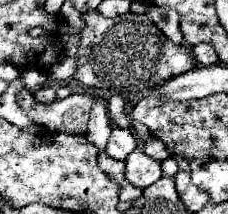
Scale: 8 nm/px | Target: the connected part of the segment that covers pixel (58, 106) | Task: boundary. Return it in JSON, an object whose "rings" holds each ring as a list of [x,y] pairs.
{"rings":[[[70,94],[64,100],[56,100],[50,106],[44,104],[26,104],[26,98],[18,100],[18,104],[28,112],[28,116],[46,126],[50,132],[64,132],[64,134],[84,134],[86,124],[90,120],[90,112],[94,106],[94,98],[86,94]]]}

